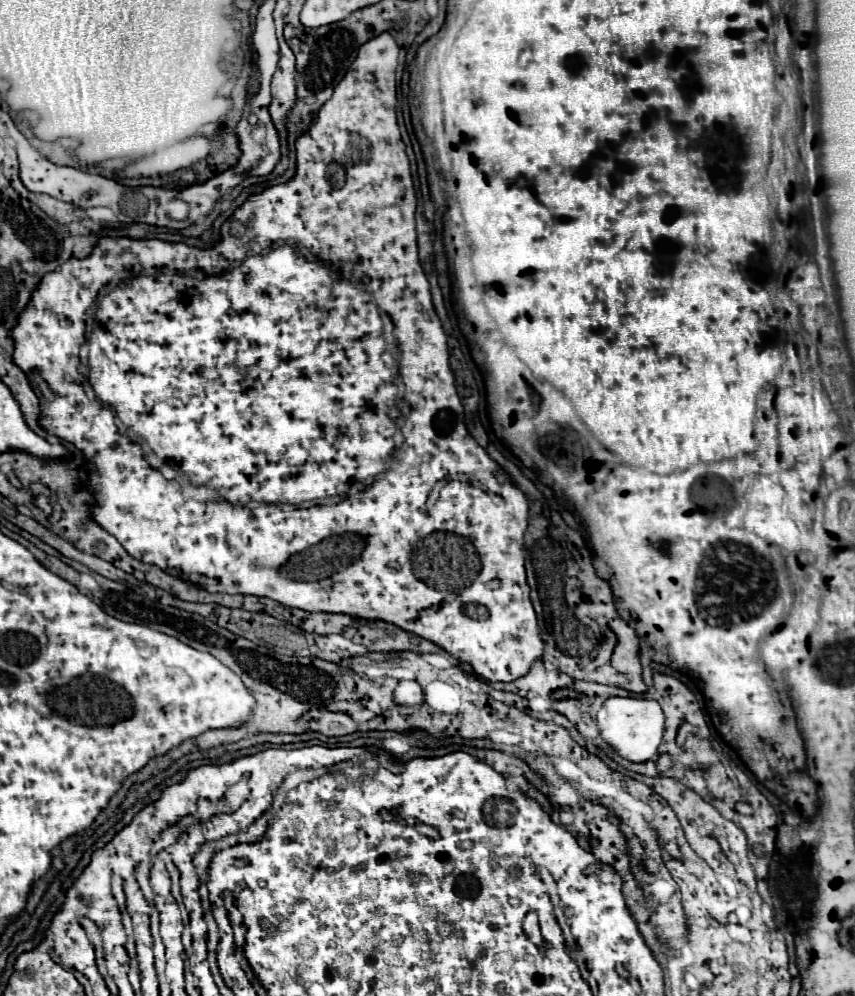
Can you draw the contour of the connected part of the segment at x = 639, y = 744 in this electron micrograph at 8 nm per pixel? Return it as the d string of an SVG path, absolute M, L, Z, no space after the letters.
M608 698L598 712L600 736L626 760L646 762L656 756L664 734L664 712L656 700L646 698Z

